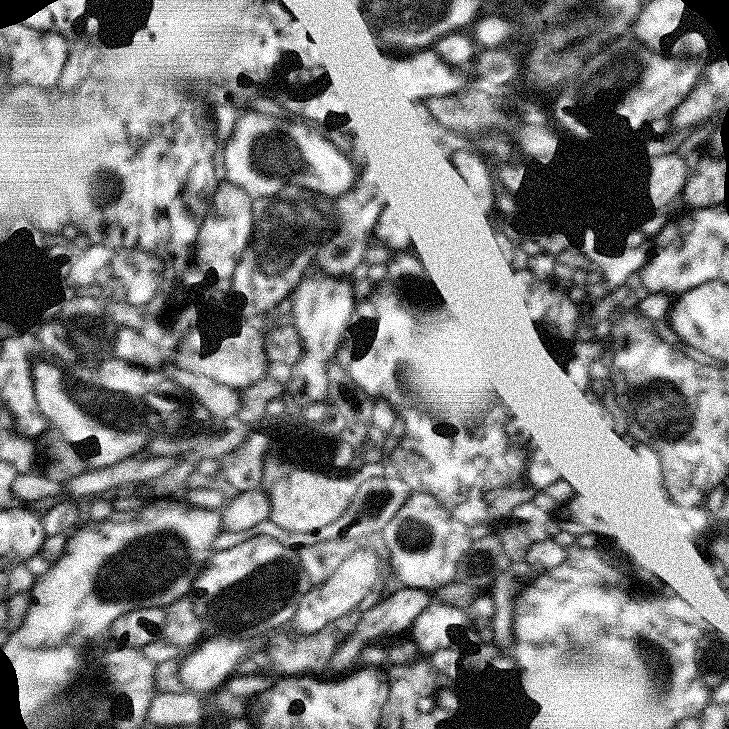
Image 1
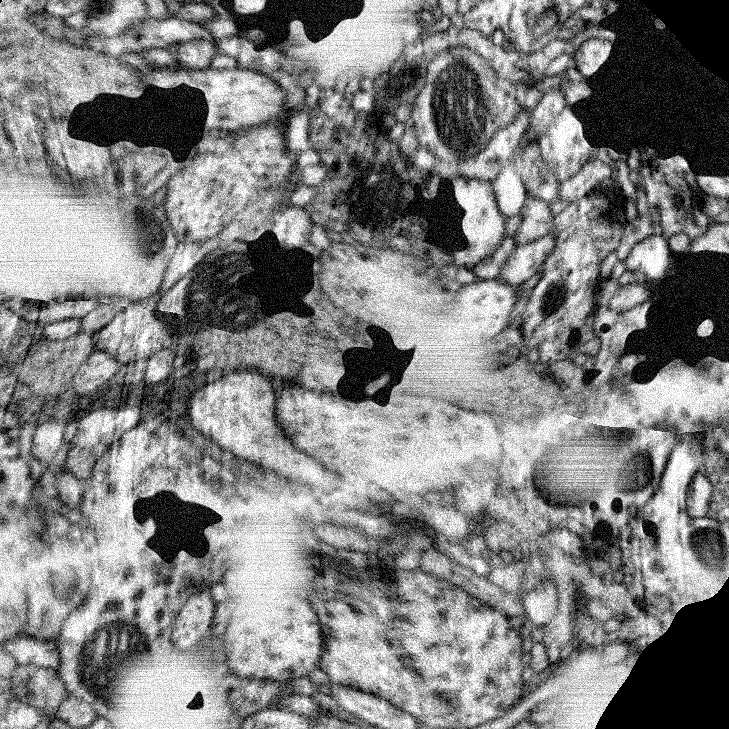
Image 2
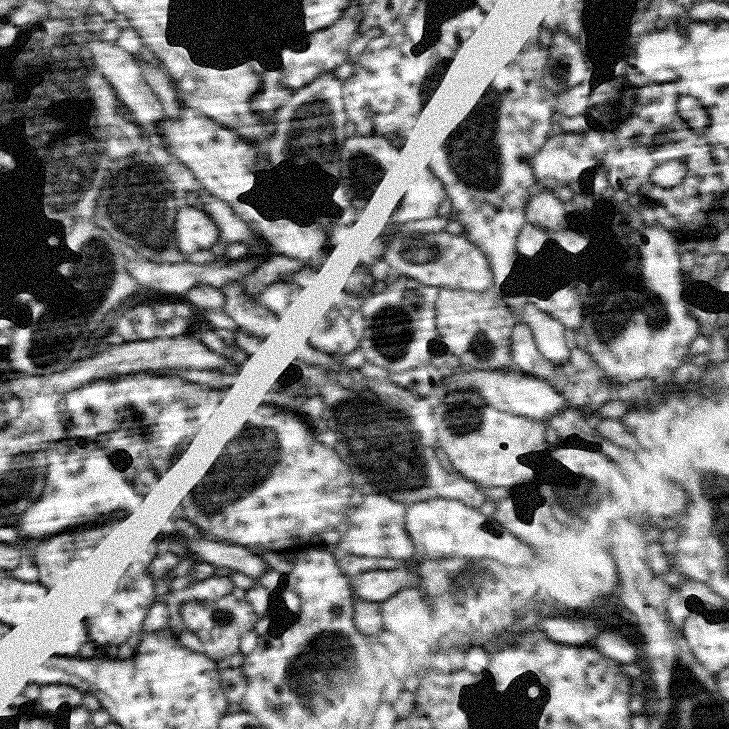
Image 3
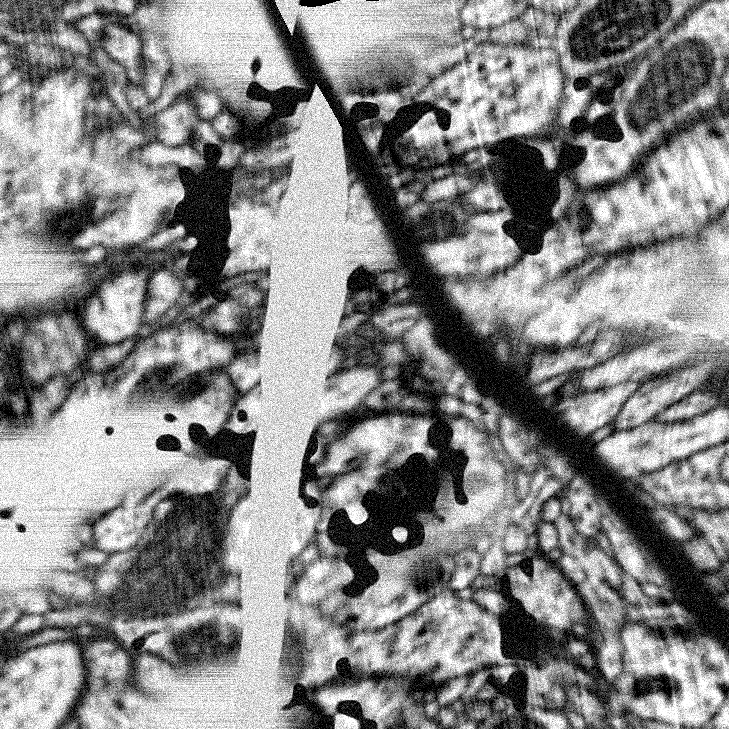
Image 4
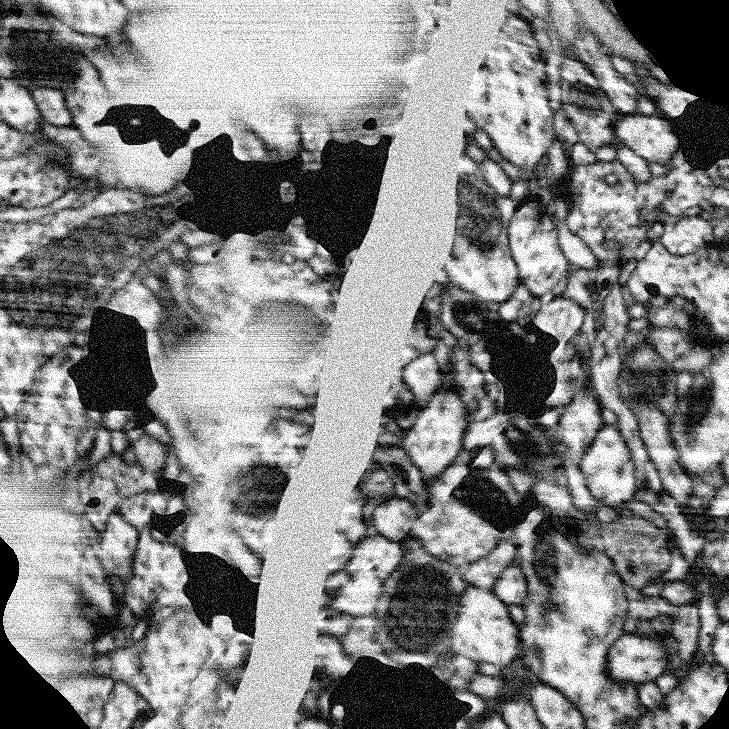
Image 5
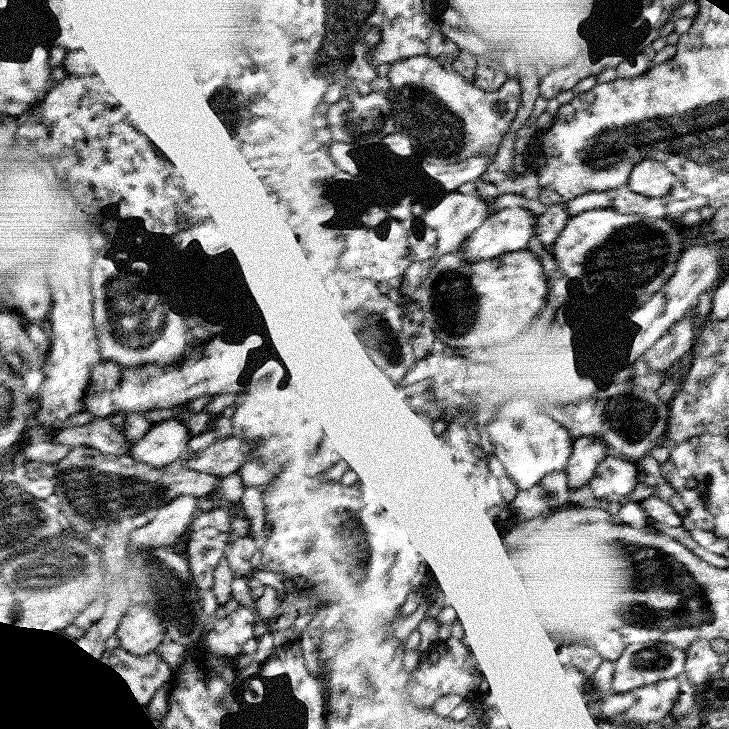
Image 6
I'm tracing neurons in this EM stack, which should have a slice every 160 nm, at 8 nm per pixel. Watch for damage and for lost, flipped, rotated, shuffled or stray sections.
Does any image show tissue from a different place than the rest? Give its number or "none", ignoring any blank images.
2

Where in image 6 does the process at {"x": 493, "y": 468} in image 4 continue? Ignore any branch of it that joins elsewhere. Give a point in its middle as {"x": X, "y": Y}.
{"x": 527, "y": 442}

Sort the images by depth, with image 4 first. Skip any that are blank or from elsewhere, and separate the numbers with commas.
4, 5, 1, 6, 3

